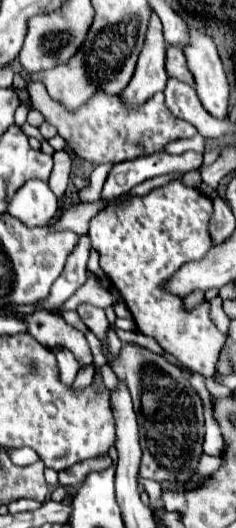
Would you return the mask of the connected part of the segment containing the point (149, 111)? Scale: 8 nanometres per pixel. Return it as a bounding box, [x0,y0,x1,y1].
[28,81,196,165]

